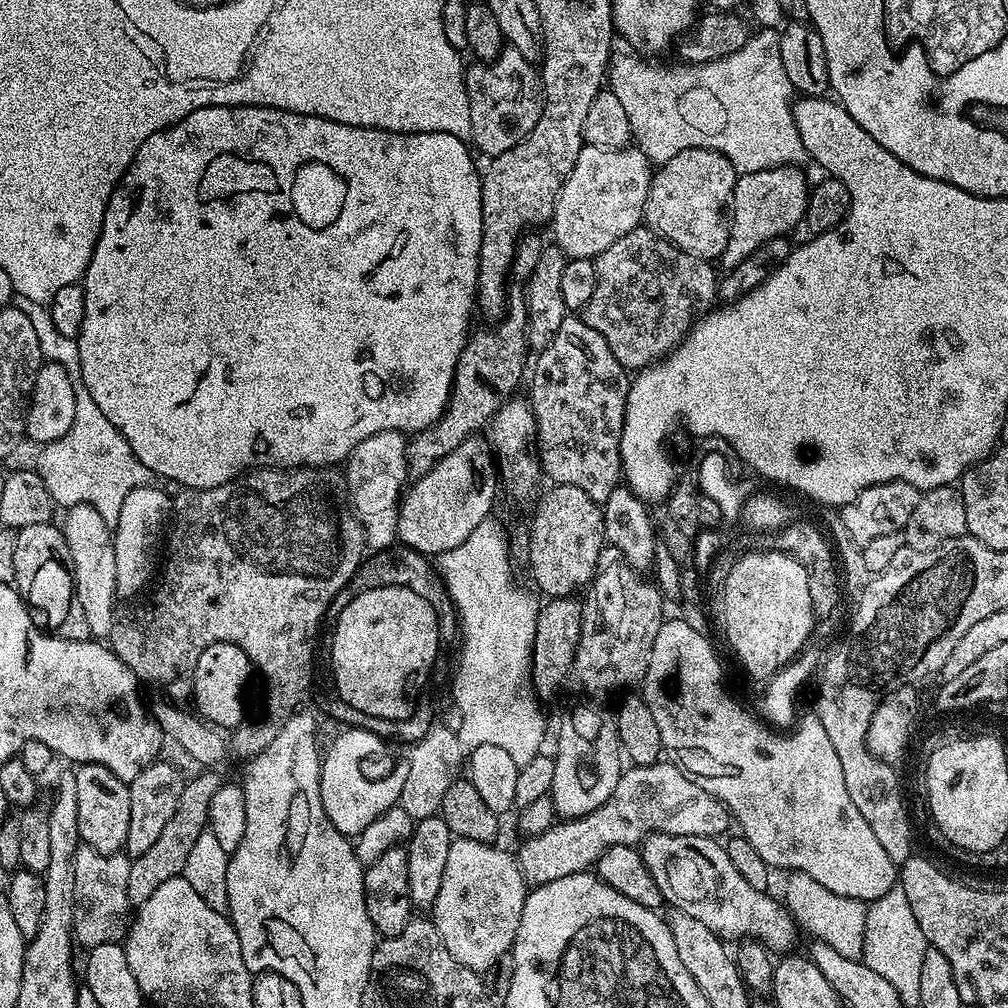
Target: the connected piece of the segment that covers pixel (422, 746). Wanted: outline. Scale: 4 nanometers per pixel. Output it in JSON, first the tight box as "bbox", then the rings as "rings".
{"bbox":[399,724,466,821],"rings":[[[440,724],[433,725],[409,750],[411,752],[408,760],[406,759],[399,807],[406,810],[406,814],[410,814],[413,821],[417,821],[439,813],[442,795],[446,794],[446,790],[456,779],[459,779],[466,752],[457,731]]]}

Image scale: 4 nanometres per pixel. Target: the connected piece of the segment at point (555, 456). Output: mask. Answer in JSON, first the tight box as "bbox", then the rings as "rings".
{"bbox":[530,314,630,506],"rings":[[[576,314],[564,319],[562,326],[558,326],[558,334],[554,334],[545,348],[539,349],[537,356],[540,357],[537,360],[535,357],[530,368],[530,405],[536,419],[538,459],[543,475],[547,479],[549,476],[553,485],[569,484],[578,486],[578,490],[586,490],[596,504],[603,506],[606,498],[610,498],[610,494],[614,494],[614,490],[622,484],[620,443],[630,383],[626,369],[620,365],[618,358],[614,358],[610,346],[606,346],[606,338],[602,338],[594,326],[586,326],[584,319]]]}

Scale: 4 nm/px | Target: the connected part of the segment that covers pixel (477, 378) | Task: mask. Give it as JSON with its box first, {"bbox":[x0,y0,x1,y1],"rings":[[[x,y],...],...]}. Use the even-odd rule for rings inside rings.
{"bbox":[408,234,545,478],"rings":[[[525,234],[520,237],[508,286],[508,302],[504,306],[502,319],[495,326],[484,326],[481,332],[473,331],[458,360],[452,393],[448,399],[448,407],[444,415],[438,418],[426,430],[415,433],[408,440],[408,475],[415,478],[425,476],[450,450],[454,450],[477,435],[480,427],[487,425],[496,412],[509,400],[513,399],[520,379],[525,379],[526,369],[530,364],[528,347],[528,286],[527,282],[534,274],[534,266],[538,266],[538,258],[542,258],[545,237]]]}

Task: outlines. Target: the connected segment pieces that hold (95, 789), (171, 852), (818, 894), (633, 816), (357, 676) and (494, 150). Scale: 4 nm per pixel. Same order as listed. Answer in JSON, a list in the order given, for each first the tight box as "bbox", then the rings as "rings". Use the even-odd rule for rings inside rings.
[{"bbox":[74,764,130,856],"rings":[[[78,764],[74,768],[74,787],[78,798],[78,834],[81,844],[107,856],[115,852],[123,853],[126,833],[130,830],[130,790],[126,781],[116,774],[110,774],[110,770],[106,770],[104,766]]]},{"bbox":[126,772,222,906],"rings":[[[204,772],[201,776],[189,779],[184,785],[182,794],[178,798],[178,806],[174,806],[174,814],[170,822],[162,829],[162,834],[152,843],[146,854],[135,857],[130,866],[130,878],[126,881],[126,894],[128,903],[132,906],[139,906],[162,886],[162,882],[170,882],[170,878],[181,875],[186,866],[186,857],[194,846],[195,839],[199,838],[202,830],[208,826],[208,810],[210,798],[214,790],[218,790],[222,783],[222,777],[216,772]]]},{"bbox":[782,871,868,960],"rings":[[[789,871],[787,876],[782,903],[792,913],[797,925],[803,929],[805,927],[811,937],[826,942],[826,946],[834,946],[838,954],[851,960],[861,959],[864,955],[868,904],[863,900],[834,894],[834,890],[828,890],[826,886],[822,886],[822,882],[814,882],[814,878],[810,878],[810,874],[805,872]]]},{"bbox":[515,762,729,886],"rings":[[[657,762],[628,766],[614,786],[614,794],[585,816],[564,818],[537,836],[527,837],[515,859],[529,885],[535,886],[566,878],[595,865],[610,846],[639,846],[651,832],[720,838],[729,831],[728,807],[714,794],[702,790],[699,780],[675,763]]]},{"bbox":[332,585,441,720],"rings":[[[386,585],[380,589],[370,589],[358,594],[339,616],[335,617],[334,624],[336,624],[336,629],[332,632],[332,676],[336,679],[335,694],[349,703],[350,706],[354,706],[355,710],[362,710],[363,713],[373,715],[376,719],[404,720],[408,718],[414,709],[413,701],[421,695],[419,693],[420,687],[422,690],[427,685],[435,666],[435,660],[437,656],[441,655],[439,650],[439,622],[433,607],[421,595],[414,594],[412,590],[402,585]]]},{"bbox":[464,46,544,158],"rings":[[[505,46],[493,60],[469,63],[464,70],[464,85],[466,98],[470,98],[471,143],[474,148],[476,144],[477,153],[485,152],[488,158],[506,154],[506,150],[514,150],[538,126],[544,105],[540,73],[537,65],[522,58],[518,50]]]}]

